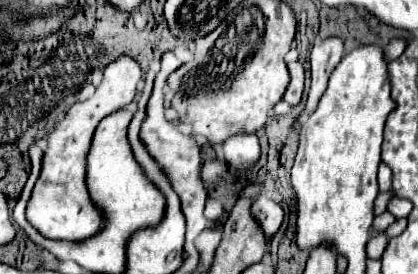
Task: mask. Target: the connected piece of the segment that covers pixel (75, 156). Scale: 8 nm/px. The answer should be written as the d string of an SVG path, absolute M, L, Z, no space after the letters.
M119 56L113 64L109 64L103 72L103 82L95 90L95 96L77 102L67 112L67 118L61 120L55 130L49 134L49 150L43 158L41 176L33 188L31 200L27 204L27 220L35 226L45 238L51 240L71 240L81 242L95 234L99 234L105 226L103 212L95 206L87 190L87 154L91 148L91 140L99 122L131 104L137 94L137 82L141 80L139 64L129 56Z

